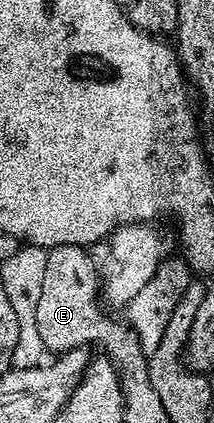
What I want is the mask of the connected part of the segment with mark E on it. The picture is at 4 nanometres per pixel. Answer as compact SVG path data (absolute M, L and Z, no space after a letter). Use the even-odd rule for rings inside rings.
M57 245L47 252L44 284L40 286L40 303L36 303L36 331L40 333L43 350L50 355L61 355L89 346L86 337L98 333L100 305L94 302L94 293L100 289L100 273L94 270L94 261L80 245Z

